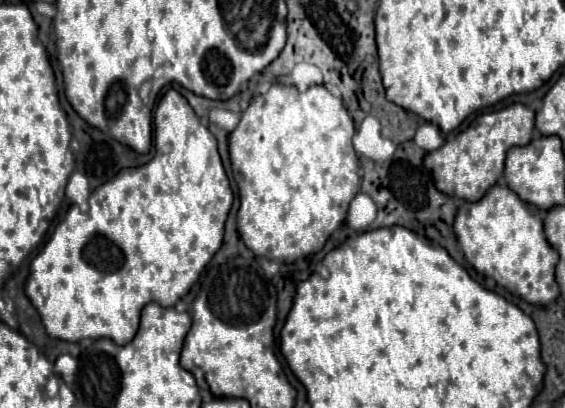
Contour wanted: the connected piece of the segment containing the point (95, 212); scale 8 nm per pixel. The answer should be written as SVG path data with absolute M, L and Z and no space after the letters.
M169 89L163 99L159 101L157 109L155 109L155 157L137 169L125 169L123 173L119 173L117 177L113 177L111 181L107 181L107 185L101 185L99 189L95 189L89 197L89 211L83 213L77 205L73 205L63 223L57 225L53 237L47 241L47 245L43 247L43 251L33 259L31 263L31 275L25 287L27 297L31 299L31 303L35 305L35 309L41 315L41 321L47 329L47 333L55 339L63 339L63 341L81 341L81 339L113 339L117 345L127 345L137 329L139 329L139 319L141 319L141 311L147 303L159 303L163 307L173 307L181 297L185 297L189 293L189 289L197 283L199 275L203 273L205 265L213 259L213 255L221 249L223 245L223 231L225 231L225 221L227 215L231 211L233 205L233 191L229 185L229 179L225 175L219 151L217 151L217 139L209 133L209 129L201 123L201 119L193 113L193 109L189 107L189 103L185 101L183 95L179 95L175 89Z

